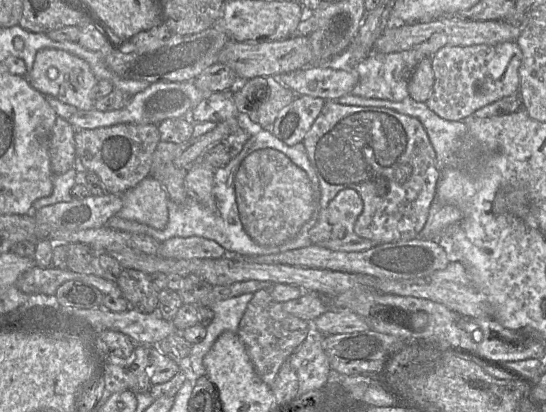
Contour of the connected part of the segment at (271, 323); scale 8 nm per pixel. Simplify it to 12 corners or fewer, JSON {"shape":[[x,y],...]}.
{"shape":[[267,289],[253,294],[237,334],[271,387],[305,341],[308,321]]}

